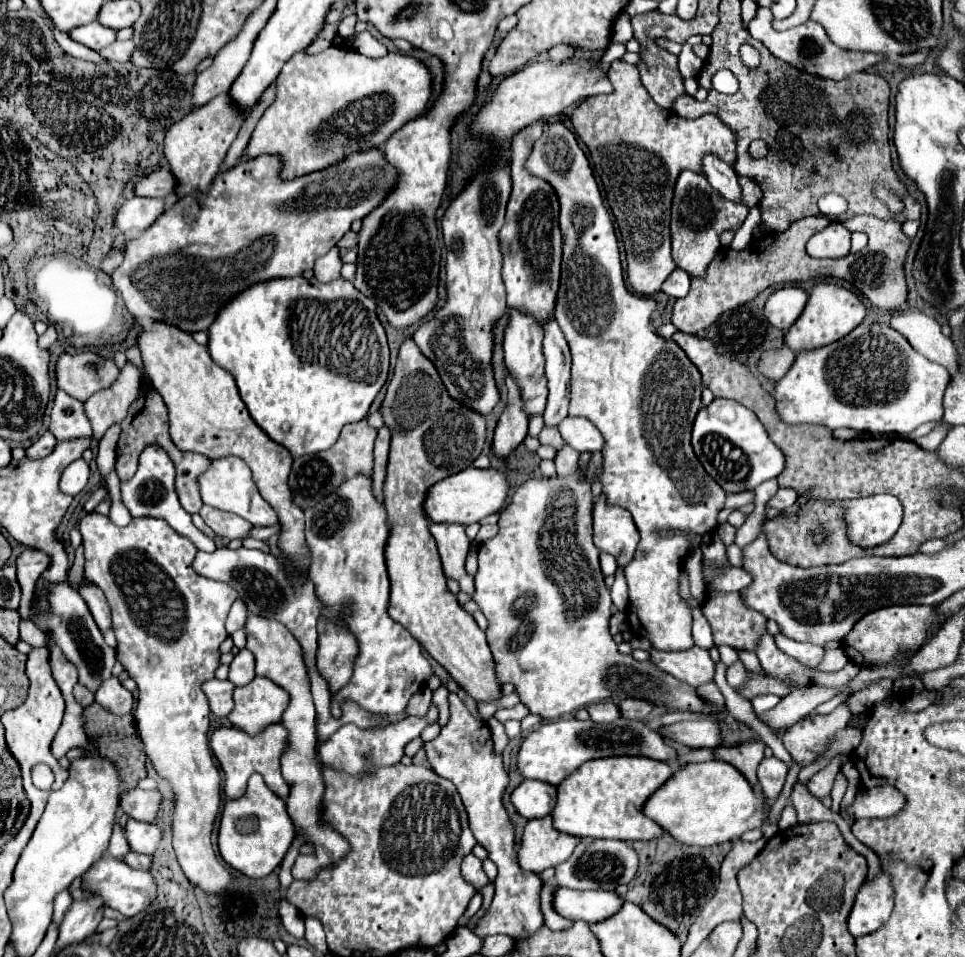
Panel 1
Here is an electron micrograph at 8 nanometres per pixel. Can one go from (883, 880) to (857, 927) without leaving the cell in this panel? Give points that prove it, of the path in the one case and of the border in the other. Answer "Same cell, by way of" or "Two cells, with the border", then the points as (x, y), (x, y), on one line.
Same cell, by way of (881, 910), (856, 921)

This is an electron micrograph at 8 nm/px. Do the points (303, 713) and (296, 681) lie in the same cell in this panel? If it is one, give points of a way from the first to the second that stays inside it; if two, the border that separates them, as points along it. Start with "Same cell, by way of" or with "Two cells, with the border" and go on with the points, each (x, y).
Same cell, by way of (301, 697)

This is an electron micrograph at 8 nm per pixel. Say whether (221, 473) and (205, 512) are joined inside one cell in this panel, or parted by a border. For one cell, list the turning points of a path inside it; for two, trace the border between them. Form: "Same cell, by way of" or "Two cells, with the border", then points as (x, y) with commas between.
Two cells, with the border (203, 504), (227, 511), (228, 513), (235, 513), (242, 519), (246, 519), (253, 526)

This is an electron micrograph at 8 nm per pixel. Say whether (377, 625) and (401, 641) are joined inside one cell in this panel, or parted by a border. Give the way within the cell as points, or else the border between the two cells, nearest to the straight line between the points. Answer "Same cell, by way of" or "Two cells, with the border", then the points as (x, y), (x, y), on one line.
Same cell, by way of (387, 643)

